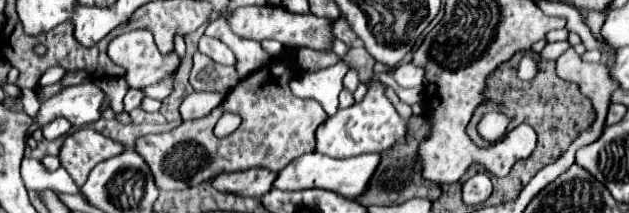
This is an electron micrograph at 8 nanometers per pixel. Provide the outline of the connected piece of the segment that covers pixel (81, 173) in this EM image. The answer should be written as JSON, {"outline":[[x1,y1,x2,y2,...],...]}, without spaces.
{"outline":[[81,128,69,134,59,150,61,166,71,174,77,186,83,186,89,172,103,160,113,158,125,150,123,142,103,136,93,128]]}

